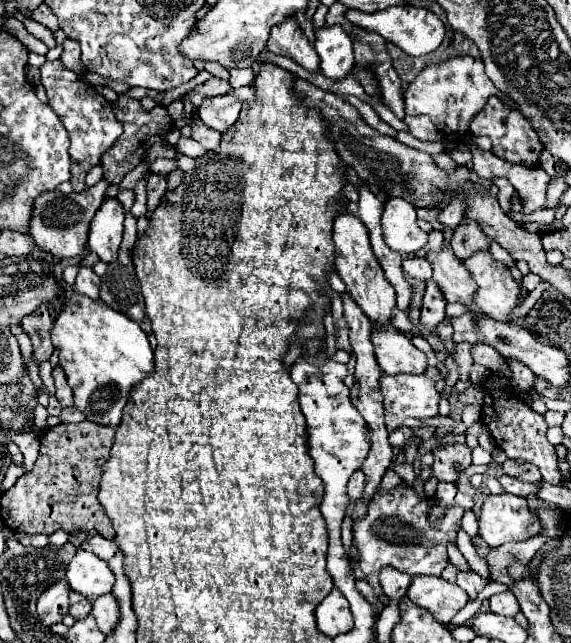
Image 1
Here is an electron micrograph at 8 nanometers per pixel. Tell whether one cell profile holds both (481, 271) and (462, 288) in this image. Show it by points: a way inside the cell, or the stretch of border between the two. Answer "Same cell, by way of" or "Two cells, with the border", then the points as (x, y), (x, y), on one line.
Two cells, with the border (461, 262), (469, 271), (469, 276), (472, 276), (473, 282), (477, 285), (476, 292), (473, 294), (473, 300), (483, 314)

